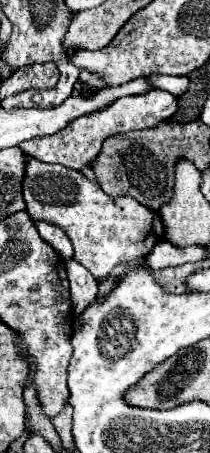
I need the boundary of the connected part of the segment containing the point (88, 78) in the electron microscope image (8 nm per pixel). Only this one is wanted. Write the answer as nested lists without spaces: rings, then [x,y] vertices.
[[[86,69],[80,71],[80,79],[78,79],[78,81],[84,85],[84,89],[82,89],[82,93],[80,93],[82,97],[88,97],[88,93],[98,93],[98,91],[110,87],[110,85],[106,85],[106,83],[102,81],[100,75],[96,75],[96,73],[92,73],[92,71],[86,71]]]

